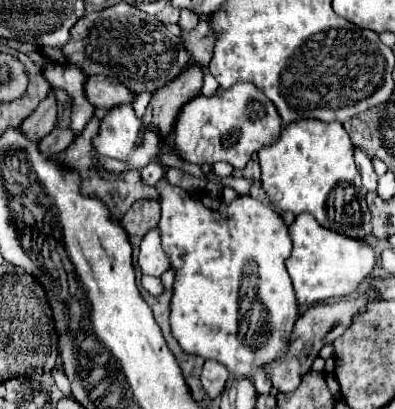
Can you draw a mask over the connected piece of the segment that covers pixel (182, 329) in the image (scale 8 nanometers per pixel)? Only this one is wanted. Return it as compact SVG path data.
M160 179L156 189L162 205L162 219L158 223L162 247L176 269L170 313L172 335L186 353L214 359L232 375L252 375L256 391L270 393L270 379L264 375L262 367L286 351L292 327L298 319L294 289L284 267L284 261L292 251L288 225L282 221L280 213L248 195L240 195L228 205L226 201L218 199L218 203L212 207L212 197L188 193L170 185L166 179Z

